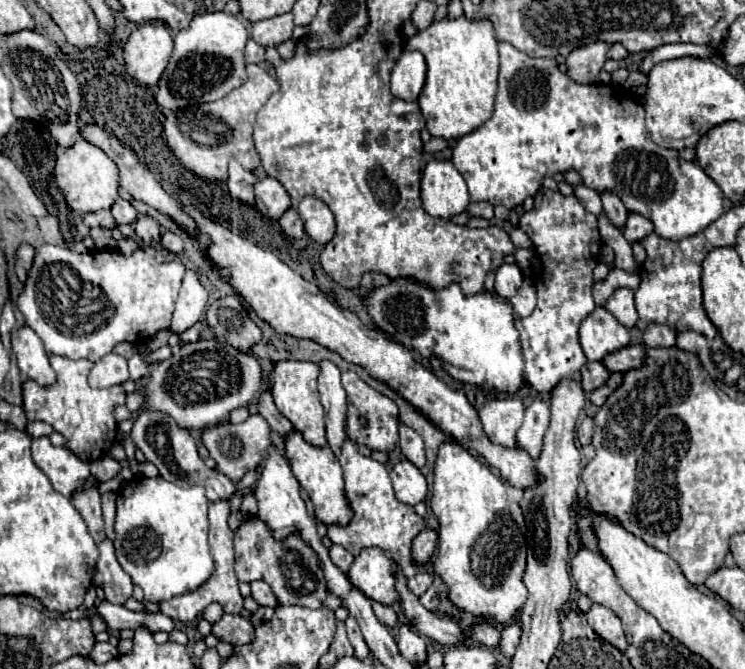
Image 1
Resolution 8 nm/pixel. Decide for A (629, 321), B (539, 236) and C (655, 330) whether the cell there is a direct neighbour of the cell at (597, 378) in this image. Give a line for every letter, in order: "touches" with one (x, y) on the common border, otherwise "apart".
A: apart
B: touches (580, 371)
C: apart

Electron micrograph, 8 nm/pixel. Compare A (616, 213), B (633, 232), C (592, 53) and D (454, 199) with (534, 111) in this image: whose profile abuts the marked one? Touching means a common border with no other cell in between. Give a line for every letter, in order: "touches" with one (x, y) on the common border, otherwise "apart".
A: touches (618, 197)
B: touches (645, 217)
C: touches (576, 81)
D: touches (462, 177)

